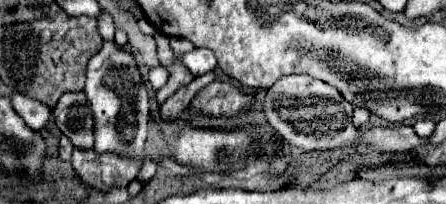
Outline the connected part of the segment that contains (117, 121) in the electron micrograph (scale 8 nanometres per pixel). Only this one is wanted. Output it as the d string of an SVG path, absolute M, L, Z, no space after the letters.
M105 40L101 52L97 52L87 66L87 84L85 96L93 112L93 134L95 134L95 152L115 152L125 158L141 158L147 124L149 124L149 98L145 84L141 82L133 54L121 50L115 42Z

